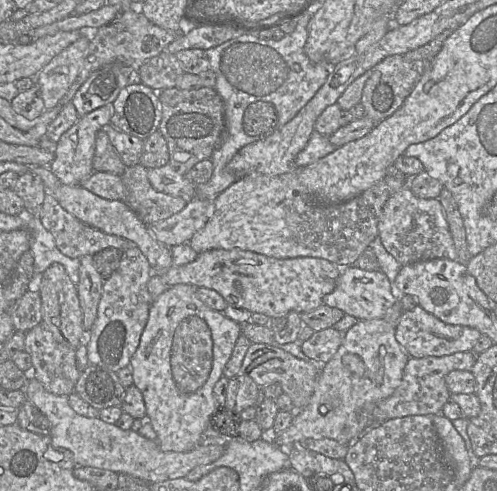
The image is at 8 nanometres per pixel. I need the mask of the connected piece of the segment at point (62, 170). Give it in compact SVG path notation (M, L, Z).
M110 103L79 117L54 145L55 157L49 165L49 169L63 184L80 185L85 178L94 172L92 160L95 153L96 133L110 124L113 111L113 103Z

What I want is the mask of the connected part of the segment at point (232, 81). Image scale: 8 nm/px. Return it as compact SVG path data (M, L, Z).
M320 1L297 17L295 30L285 34L280 40L260 38L258 32L245 32L205 50L210 61L210 69L216 74L215 89L225 104L225 131L210 158L214 167L213 175L207 183L195 184L195 198L214 200L235 183L238 178L228 170L228 163L241 148L265 137L249 136L244 130L244 112L250 104L257 101L272 103L278 117L274 128L276 130L292 120L326 81L332 66L313 62L304 51L308 38L308 24L319 3Z

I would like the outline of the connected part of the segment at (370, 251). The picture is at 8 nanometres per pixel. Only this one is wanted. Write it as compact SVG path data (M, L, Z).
M379 236L370 244L359 258L352 265L366 271L382 271L388 278L393 296L398 300L400 296L395 286L395 279L399 273L401 265L383 247Z

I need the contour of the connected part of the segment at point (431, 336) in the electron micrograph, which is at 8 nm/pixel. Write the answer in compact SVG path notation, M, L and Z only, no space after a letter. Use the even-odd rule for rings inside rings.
M418 305L402 313L395 329L397 342L410 358L442 357L472 351L481 335L478 330L468 326L446 324Z

